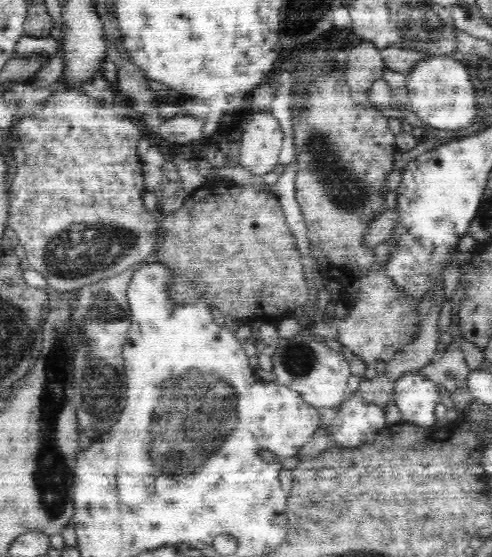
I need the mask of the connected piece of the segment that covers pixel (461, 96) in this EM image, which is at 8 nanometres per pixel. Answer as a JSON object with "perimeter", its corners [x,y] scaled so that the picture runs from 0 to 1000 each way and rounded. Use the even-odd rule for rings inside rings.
{"perimeter":[[[911,97],[874,101],[850,111],[827,135],[829,183],[837,201],[850,210],[852,224],[866,223],[886,232],[939,232],[961,224],[967,208],[967,174],[951,131],[951,120],[923,108]]]}

